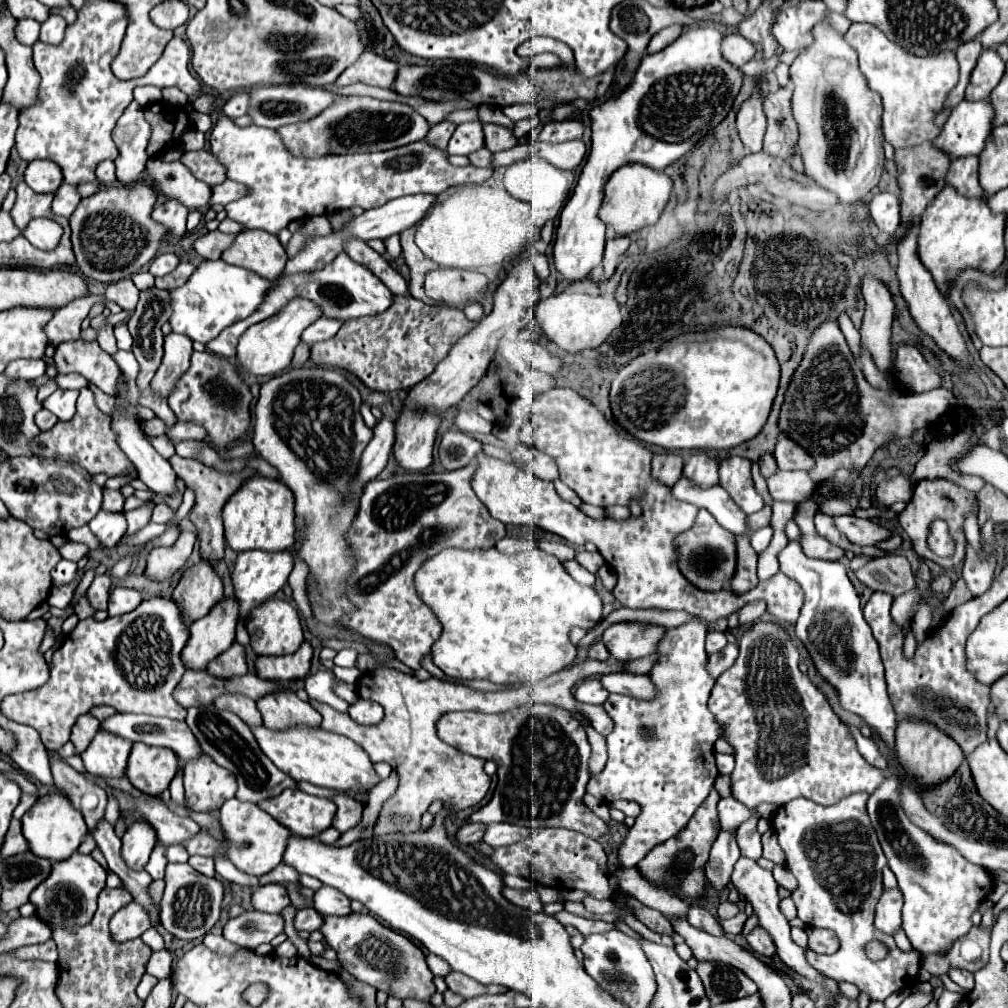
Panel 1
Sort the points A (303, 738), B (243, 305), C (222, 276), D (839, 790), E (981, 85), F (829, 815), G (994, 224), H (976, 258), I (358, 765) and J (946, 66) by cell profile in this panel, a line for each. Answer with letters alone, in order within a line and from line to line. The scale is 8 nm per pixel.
A I
B C
D
E
F
G H
J

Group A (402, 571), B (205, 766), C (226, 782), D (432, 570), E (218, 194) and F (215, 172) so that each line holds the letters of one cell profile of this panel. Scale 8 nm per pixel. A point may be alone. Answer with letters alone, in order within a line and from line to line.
A
B C
D
E
F

